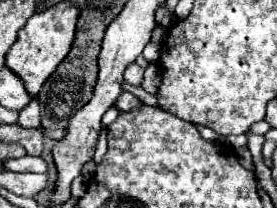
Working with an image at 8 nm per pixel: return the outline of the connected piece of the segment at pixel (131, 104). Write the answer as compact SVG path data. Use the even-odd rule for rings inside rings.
M123 91L120 96L118 96L118 100L114 102L114 106L118 108L121 112L128 112L130 110L134 110L139 108L143 103L134 98L134 95L130 92Z

